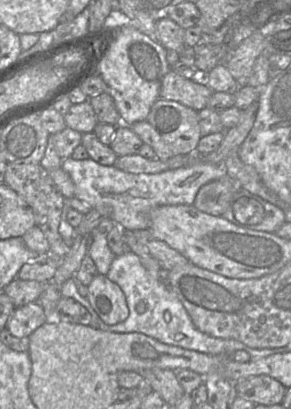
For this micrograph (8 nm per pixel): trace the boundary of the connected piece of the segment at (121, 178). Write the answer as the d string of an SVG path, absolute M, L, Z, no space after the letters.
M72 157L63 159L61 167L69 174L74 183L74 197L89 207L97 209L122 229L131 231L148 229L150 225L150 213L155 207L163 205L193 205L196 194L203 185L227 175L224 162L216 164L196 162L186 167L166 170L155 174L128 173L116 168L114 165L101 165L90 157L84 160L76 160Z

